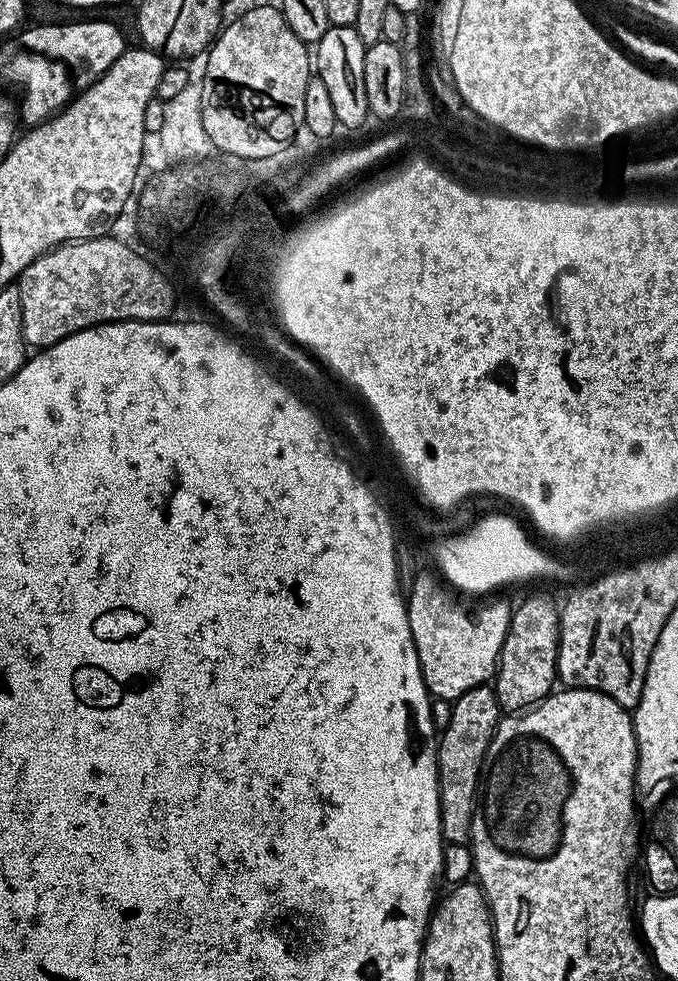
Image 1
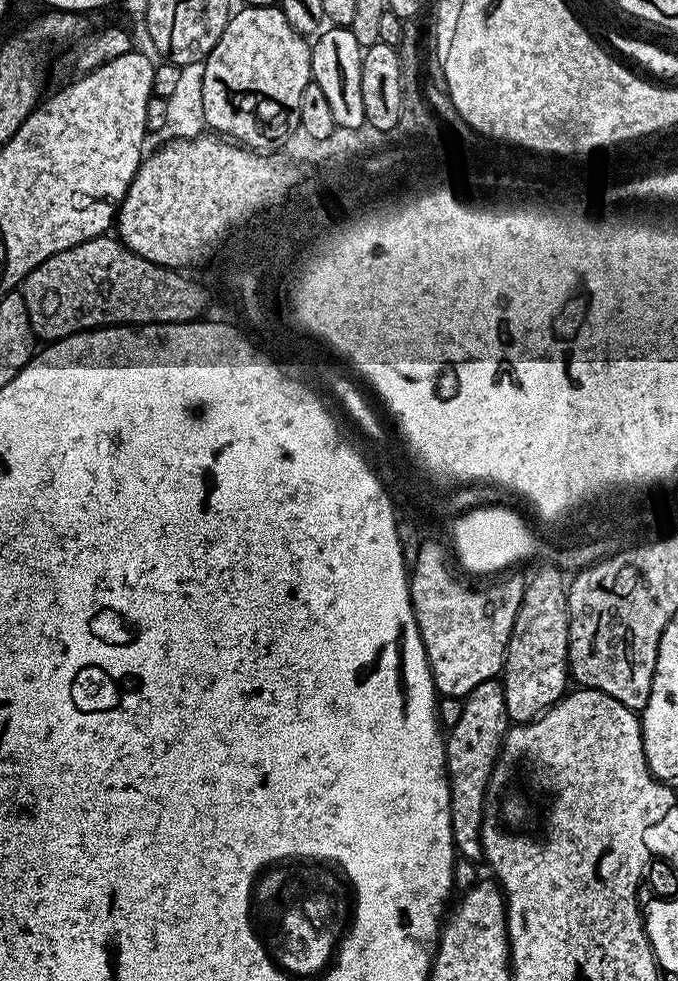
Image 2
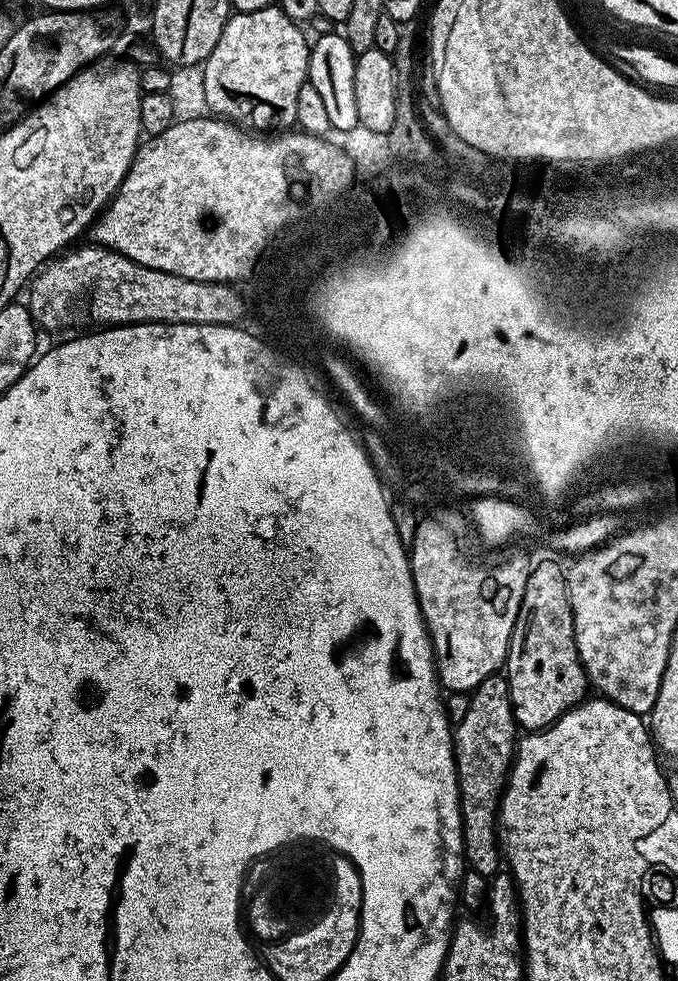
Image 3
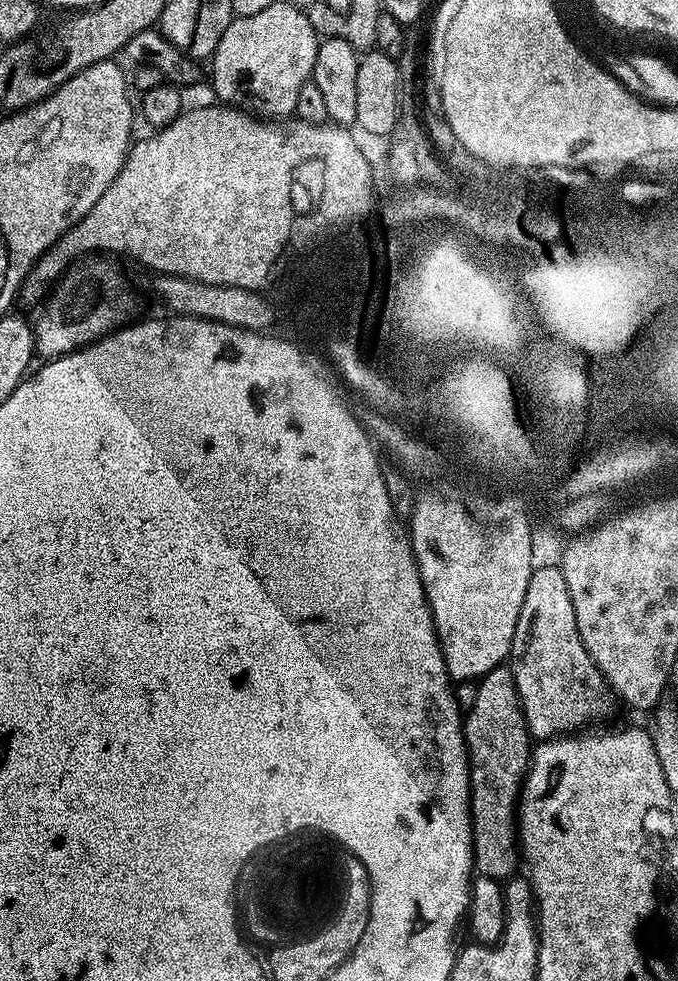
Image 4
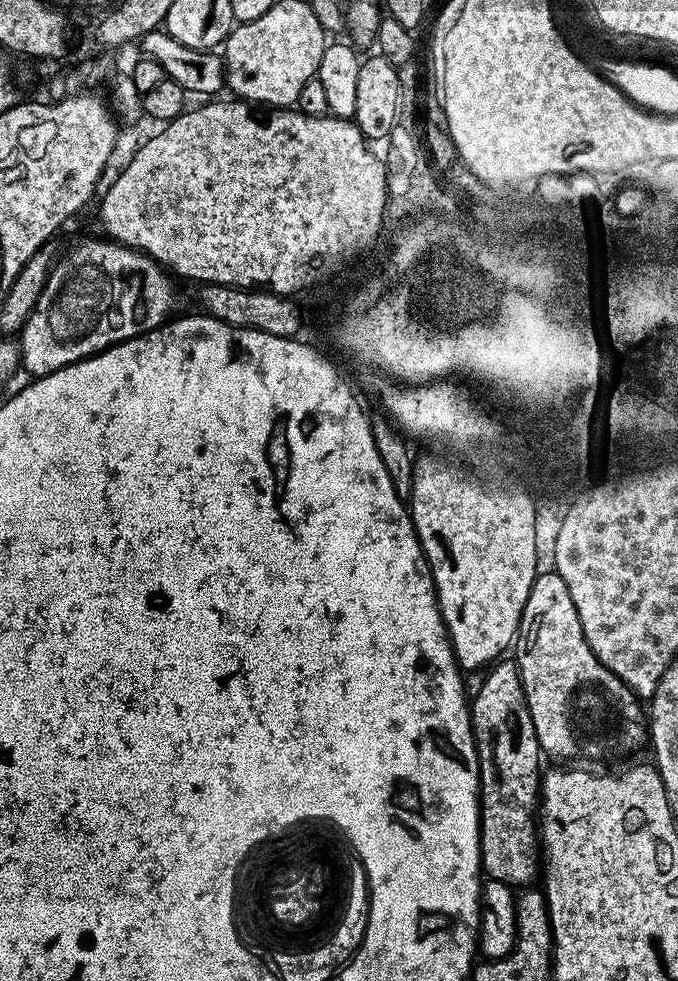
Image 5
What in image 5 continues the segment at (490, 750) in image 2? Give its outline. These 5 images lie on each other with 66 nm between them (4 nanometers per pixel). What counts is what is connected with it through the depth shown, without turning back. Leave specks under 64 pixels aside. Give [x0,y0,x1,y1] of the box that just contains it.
[470,659,542,886]

